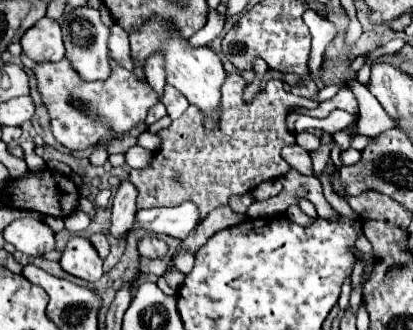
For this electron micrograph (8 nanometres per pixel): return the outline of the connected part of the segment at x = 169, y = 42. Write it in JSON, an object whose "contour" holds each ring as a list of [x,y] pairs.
{"contour":[[[150,17],[140,27],[130,31],[130,57],[134,67],[144,71],[146,61],[154,53],[160,53],[164,57],[166,83],[176,87],[192,105],[202,109],[202,113],[206,115],[206,121],[218,121],[216,109],[220,101],[220,87],[226,77],[226,71],[222,67],[218,53],[208,45],[192,47],[190,41],[184,39],[170,21],[164,21],[162,17]]]}

